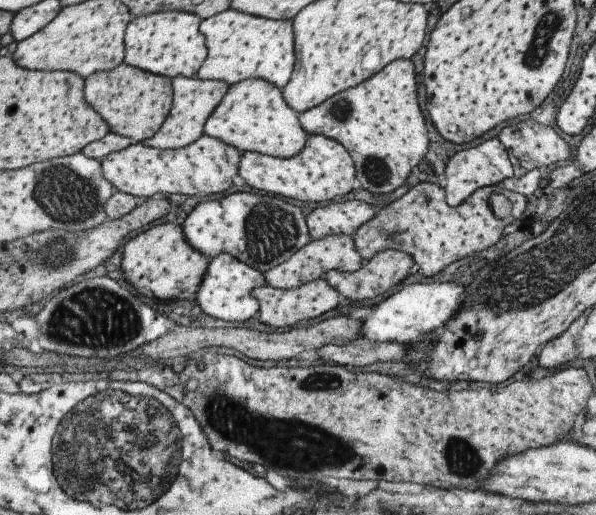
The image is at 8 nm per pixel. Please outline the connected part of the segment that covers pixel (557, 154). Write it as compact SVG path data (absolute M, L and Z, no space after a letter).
M532 119L502 128L497 139L507 151L508 160L513 168L513 176L516 178L526 174L529 170L550 166L556 162L564 162L570 154L568 145L560 138L560 134L554 132L552 127L538 124Z

